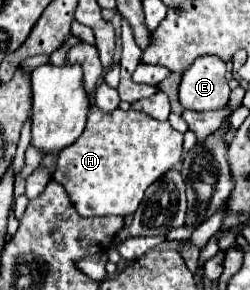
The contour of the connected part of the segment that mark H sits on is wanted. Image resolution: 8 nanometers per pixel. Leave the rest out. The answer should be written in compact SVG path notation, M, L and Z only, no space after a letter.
M93 107L81 139L61 151L53 179L65 187L79 215L127 217L137 211L145 189L165 171L179 165L181 151L183 135L175 131L169 121L157 121L133 109L117 109L105 115Z

